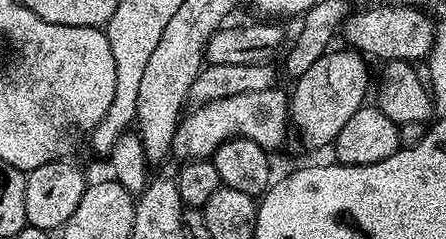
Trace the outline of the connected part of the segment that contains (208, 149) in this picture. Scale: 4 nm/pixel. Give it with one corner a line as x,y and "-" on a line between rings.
279,87
207,101
203,105
195,105
192,110
180,120
171,144
171,153
179,156
183,163
214,158
217,147
234,137
253,139
253,143
263,149
274,151
282,147
287,129
289,133
289,97

